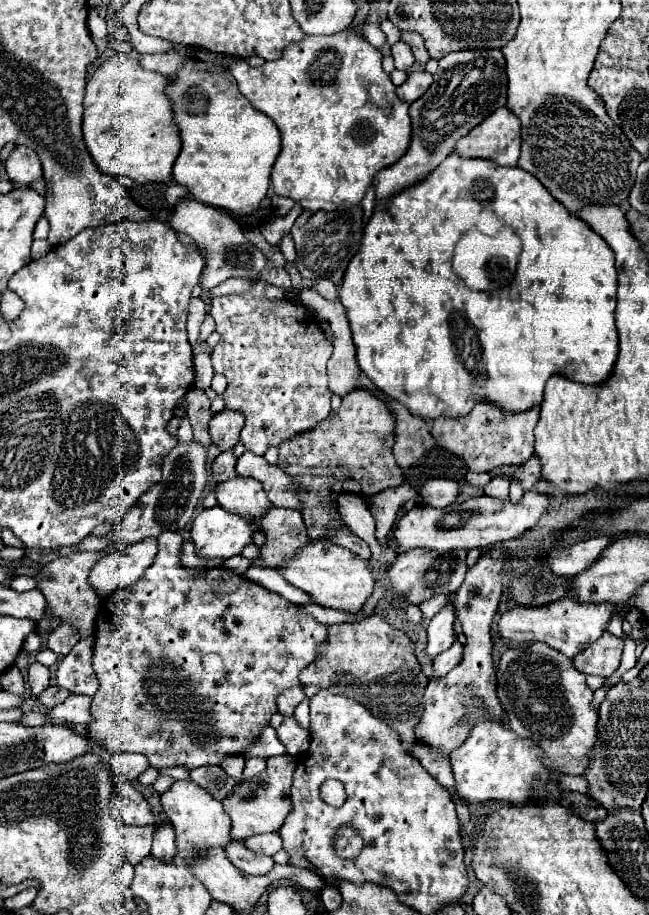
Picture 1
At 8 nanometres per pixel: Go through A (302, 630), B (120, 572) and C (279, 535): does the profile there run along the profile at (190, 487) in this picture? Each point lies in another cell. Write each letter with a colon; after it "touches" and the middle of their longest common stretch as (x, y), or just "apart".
A: touches (167, 529)
B: touches (143, 540)
C: apart

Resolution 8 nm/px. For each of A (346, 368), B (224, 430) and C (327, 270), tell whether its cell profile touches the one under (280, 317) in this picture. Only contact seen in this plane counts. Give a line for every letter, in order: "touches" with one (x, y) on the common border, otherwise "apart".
A: touches (326, 369)
B: touches (244, 419)
C: apart

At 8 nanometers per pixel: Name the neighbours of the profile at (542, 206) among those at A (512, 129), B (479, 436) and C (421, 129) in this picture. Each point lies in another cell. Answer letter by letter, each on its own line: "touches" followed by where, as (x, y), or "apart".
A: touches (485, 159)
B: touches (492, 404)
C: touches (418, 181)

